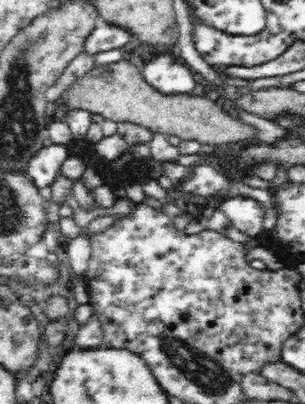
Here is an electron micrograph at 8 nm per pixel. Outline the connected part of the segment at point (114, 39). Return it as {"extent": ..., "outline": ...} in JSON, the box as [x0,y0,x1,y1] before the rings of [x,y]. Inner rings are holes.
{"extent":[80,24,132,56],"outline":[[[110,24],[104,25],[104,27],[96,27],[82,41],[84,45],[82,45],[80,53],[94,56],[97,53],[102,53],[102,51],[127,47],[132,43],[130,38],[131,35],[128,31],[124,31],[124,28]]]}

